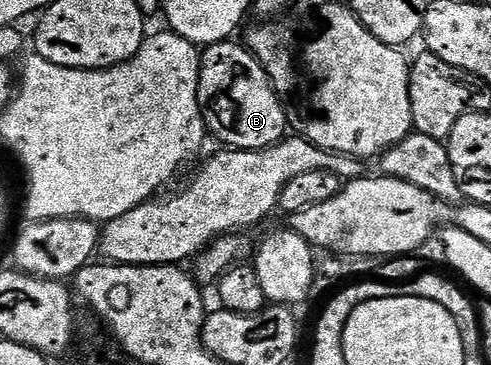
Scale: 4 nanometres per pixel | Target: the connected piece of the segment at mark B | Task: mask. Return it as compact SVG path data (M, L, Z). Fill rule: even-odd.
M240 42L212 43L201 51L199 105L208 134L212 138L214 135L215 138L222 139L226 148L258 151L286 138L286 104L273 87L263 65Z

